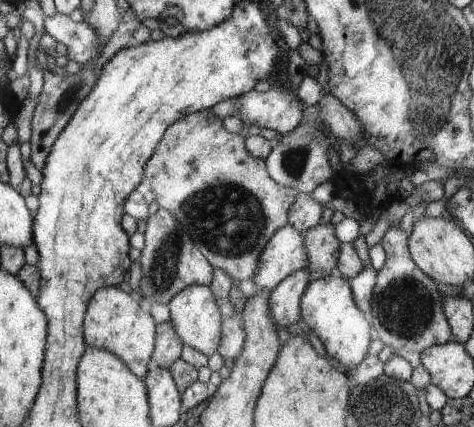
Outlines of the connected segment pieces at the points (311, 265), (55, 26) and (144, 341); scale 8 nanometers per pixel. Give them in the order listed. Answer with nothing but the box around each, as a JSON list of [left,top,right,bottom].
[[304,223,341,280],[44,13,100,64],[85,288,156,380]]

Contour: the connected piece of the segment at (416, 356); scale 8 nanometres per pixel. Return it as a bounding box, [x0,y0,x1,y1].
[371,227,453,366]

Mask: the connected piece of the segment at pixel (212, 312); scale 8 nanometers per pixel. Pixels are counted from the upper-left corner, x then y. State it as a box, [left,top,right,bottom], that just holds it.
[169,284,221,358]

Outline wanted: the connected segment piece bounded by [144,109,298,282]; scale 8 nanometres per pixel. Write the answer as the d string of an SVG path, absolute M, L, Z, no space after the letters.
M209 109L202 110L200 112L189 114L180 121L176 121L173 125L170 125L164 136L161 138L160 144L154 150L154 154L149 158L149 162L146 162L144 177L147 177L150 181L150 191L152 190L155 195L154 202L168 212L174 213L174 218L178 219L182 228L189 234L194 241L194 244L200 250L200 254L205 255L209 262L213 265L213 270L224 270L232 280L248 280L254 278L254 274L257 274L258 262L261 262L262 250L265 250L265 246L272 240L274 234L278 232L283 226L288 225L288 210L294 200L296 200L297 190L290 187L282 186L278 183L270 174L269 168L266 166L265 160L260 158L254 158L248 150L246 150L246 138L241 134L230 133L230 130L226 130L222 124L223 119L220 118L215 112L210 112Z

